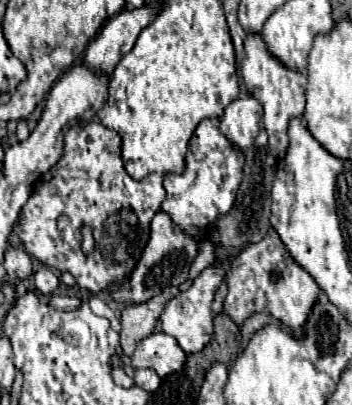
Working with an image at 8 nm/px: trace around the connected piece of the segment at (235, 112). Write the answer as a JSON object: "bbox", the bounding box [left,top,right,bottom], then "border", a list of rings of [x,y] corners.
{"bbox":[221,96,263,150],"border":[[[239,96],[225,108],[221,132],[241,150],[249,148],[259,132],[263,106],[253,96]]]}

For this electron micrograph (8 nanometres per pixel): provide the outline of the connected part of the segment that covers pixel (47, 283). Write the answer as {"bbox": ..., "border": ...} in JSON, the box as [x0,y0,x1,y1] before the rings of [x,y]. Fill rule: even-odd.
{"bbox":[31,266,59,294],"border":[[[45,266],[41,270],[37,270],[31,280],[33,280],[33,288],[39,290],[41,294],[51,294],[59,284],[57,274],[51,268],[45,268]]]}

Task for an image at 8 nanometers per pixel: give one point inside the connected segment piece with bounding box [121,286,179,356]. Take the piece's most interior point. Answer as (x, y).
(137, 322)

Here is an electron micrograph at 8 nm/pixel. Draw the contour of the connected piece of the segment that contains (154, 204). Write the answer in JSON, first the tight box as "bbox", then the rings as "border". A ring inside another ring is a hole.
{"bbox":[17,122,165,292],"border":[[[99,122],[77,124],[65,134],[63,156],[59,158],[59,162],[35,182],[35,190],[19,214],[17,236],[23,242],[25,250],[39,262],[57,268],[59,272],[73,274],[79,288],[89,292],[107,290],[113,282],[123,280],[135,268],[135,262],[139,260],[149,240],[149,222],[165,200],[161,182],[161,174],[149,174],[143,180],[133,180],[125,172],[121,160],[121,136],[115,130],[109,130]],[[83,222],[93,228],[95,236],[95,252],[91,256],[83,256],[81,246],[75,244],[75,228],[79,228]]]}

